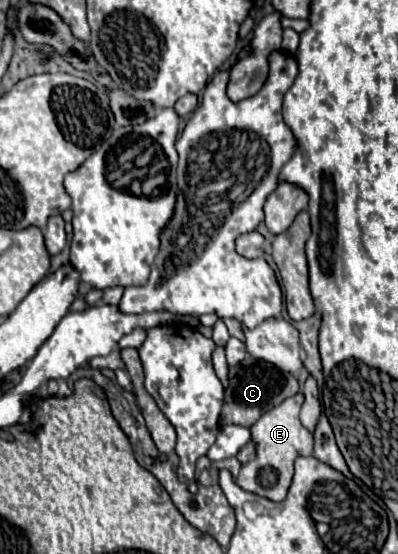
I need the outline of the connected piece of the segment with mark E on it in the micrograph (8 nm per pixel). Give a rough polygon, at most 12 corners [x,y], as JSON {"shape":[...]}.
{"shape":[[302,392],[250,428],[258,456],[236,478],[246,492],[286,498],[298,450],[312,432],[298,418]]}

